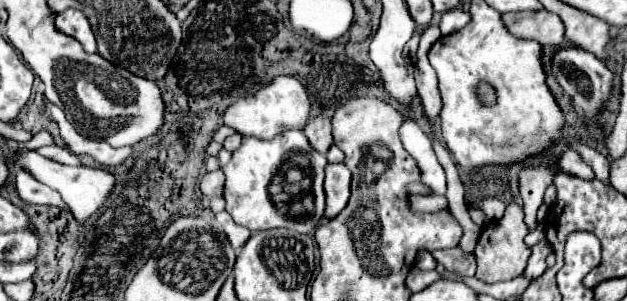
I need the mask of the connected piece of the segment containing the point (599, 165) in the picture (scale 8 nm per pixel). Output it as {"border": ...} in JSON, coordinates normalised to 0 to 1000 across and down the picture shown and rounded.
{"border":[[[914,472],[911,492],[917,492],[930,518],[930,532],[946,558],[949,591],[959,591],[962,605],[971,605],[971,538],[959,505],[952,505],[939,485],[927,485],[923,472]]]}

